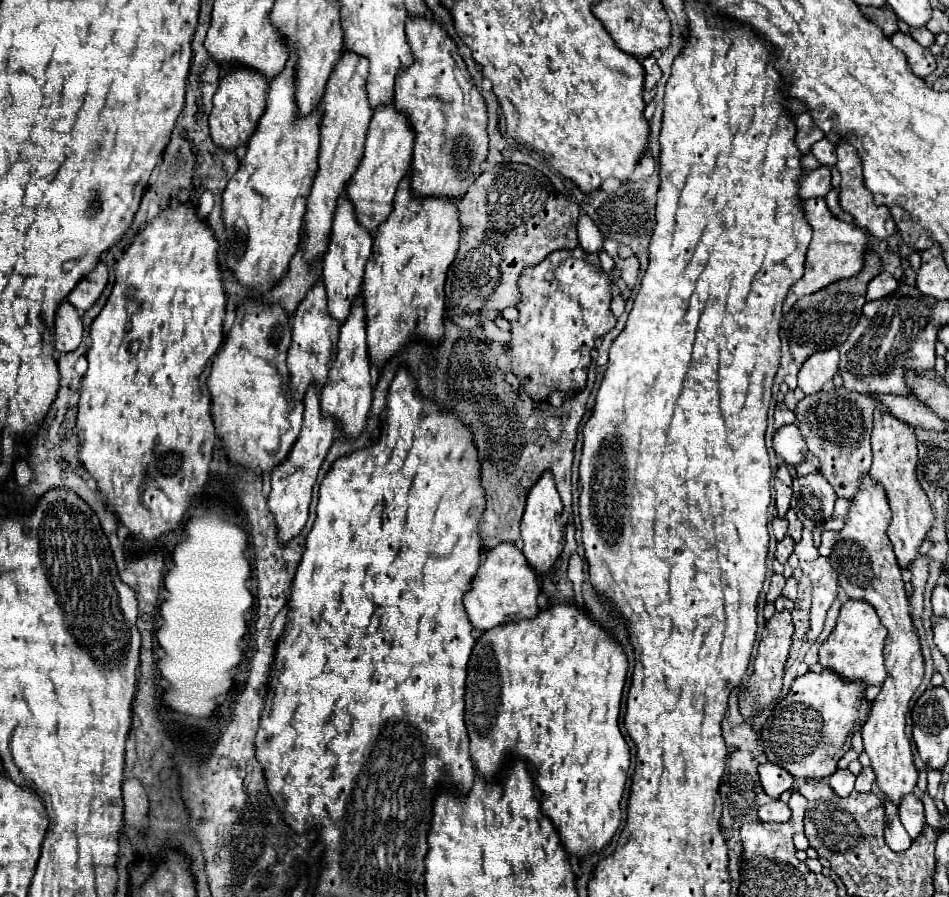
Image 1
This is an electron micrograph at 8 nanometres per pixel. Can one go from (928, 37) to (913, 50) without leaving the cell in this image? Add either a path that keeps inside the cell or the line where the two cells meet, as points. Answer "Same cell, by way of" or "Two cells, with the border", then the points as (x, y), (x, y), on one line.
Two cells, with the border (899, 31), (909, 34), (916, 42), (919, 42), (922, 46), (925, 46), (926, 48), (930, 49)

